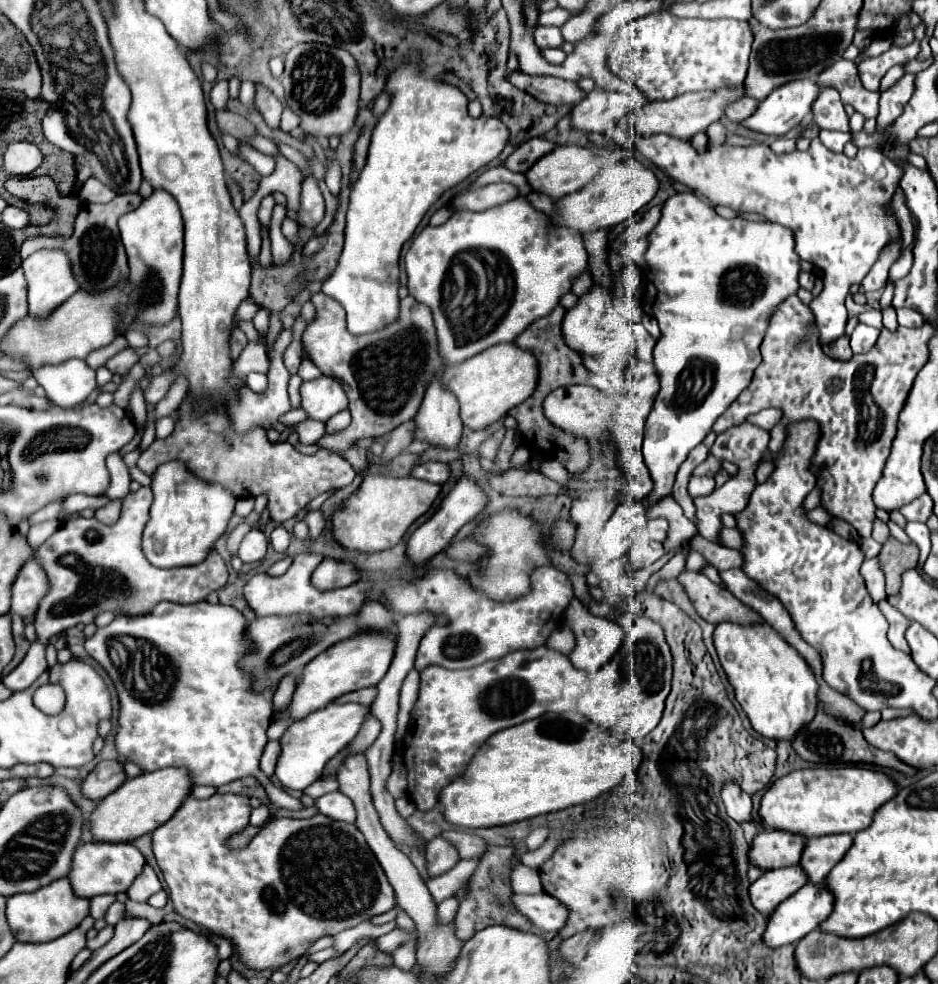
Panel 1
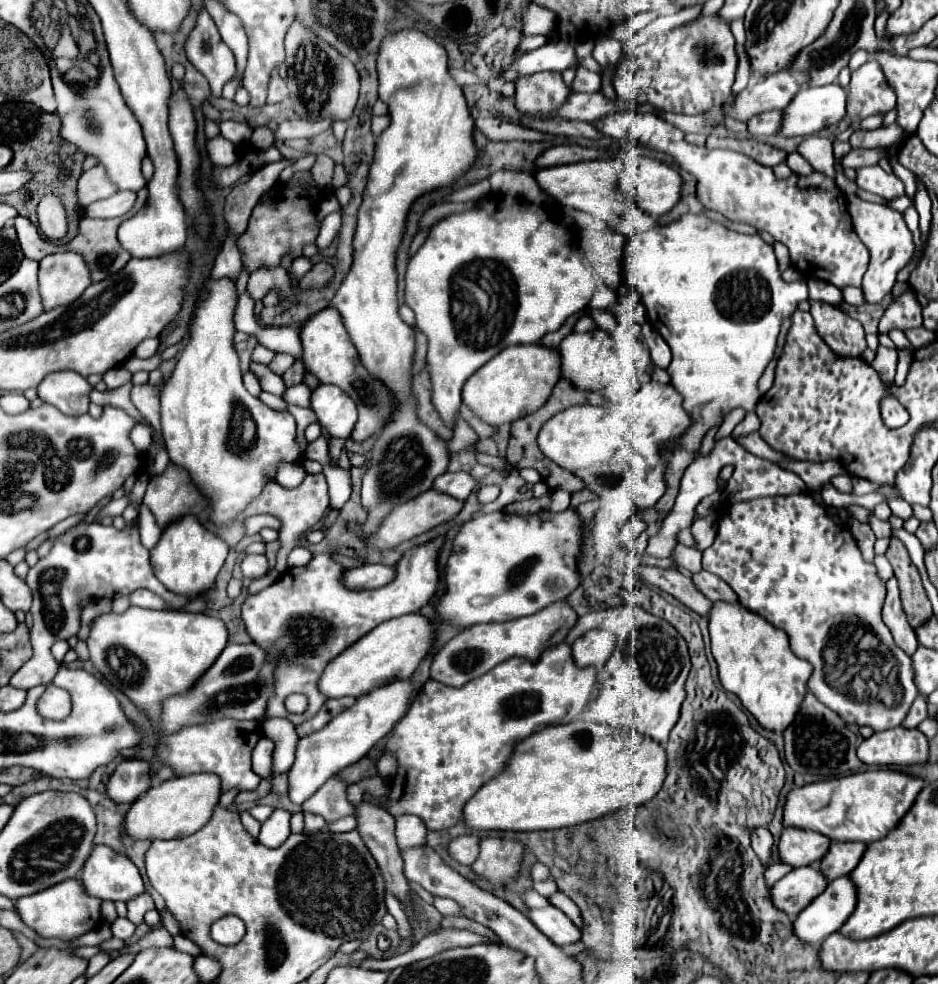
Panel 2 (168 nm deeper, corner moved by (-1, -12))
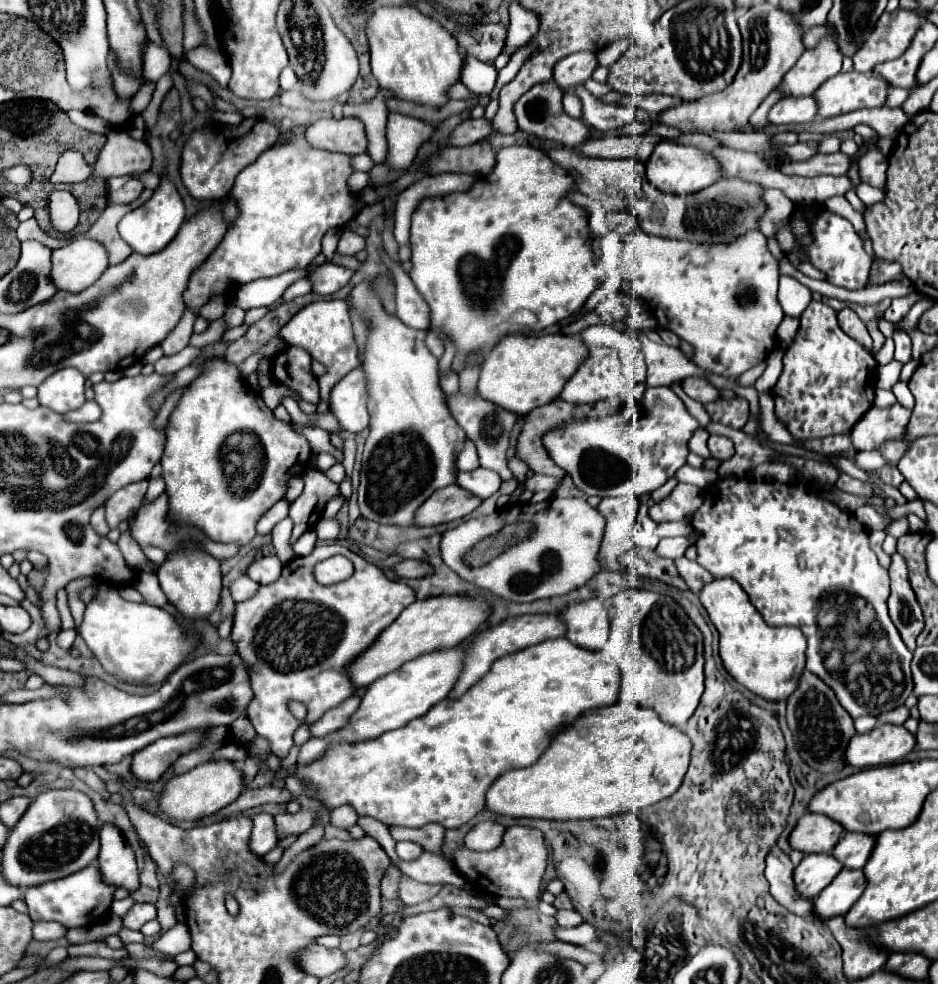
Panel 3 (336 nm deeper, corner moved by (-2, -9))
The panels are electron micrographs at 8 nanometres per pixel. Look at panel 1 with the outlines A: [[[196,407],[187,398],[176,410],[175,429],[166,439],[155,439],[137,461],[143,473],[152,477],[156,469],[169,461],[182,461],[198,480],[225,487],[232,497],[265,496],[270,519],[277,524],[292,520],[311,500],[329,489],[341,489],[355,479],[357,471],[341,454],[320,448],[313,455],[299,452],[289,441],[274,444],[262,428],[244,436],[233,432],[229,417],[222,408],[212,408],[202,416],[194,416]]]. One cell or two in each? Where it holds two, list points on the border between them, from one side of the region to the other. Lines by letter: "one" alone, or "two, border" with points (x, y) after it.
A: one

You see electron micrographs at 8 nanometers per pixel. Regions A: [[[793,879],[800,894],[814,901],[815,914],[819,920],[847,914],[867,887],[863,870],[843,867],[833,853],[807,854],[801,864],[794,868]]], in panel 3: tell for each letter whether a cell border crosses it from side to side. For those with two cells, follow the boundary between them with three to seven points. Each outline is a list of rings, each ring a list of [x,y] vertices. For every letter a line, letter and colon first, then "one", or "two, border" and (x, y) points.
A: two, border (843, 867), (828, 884), (813, 900)

